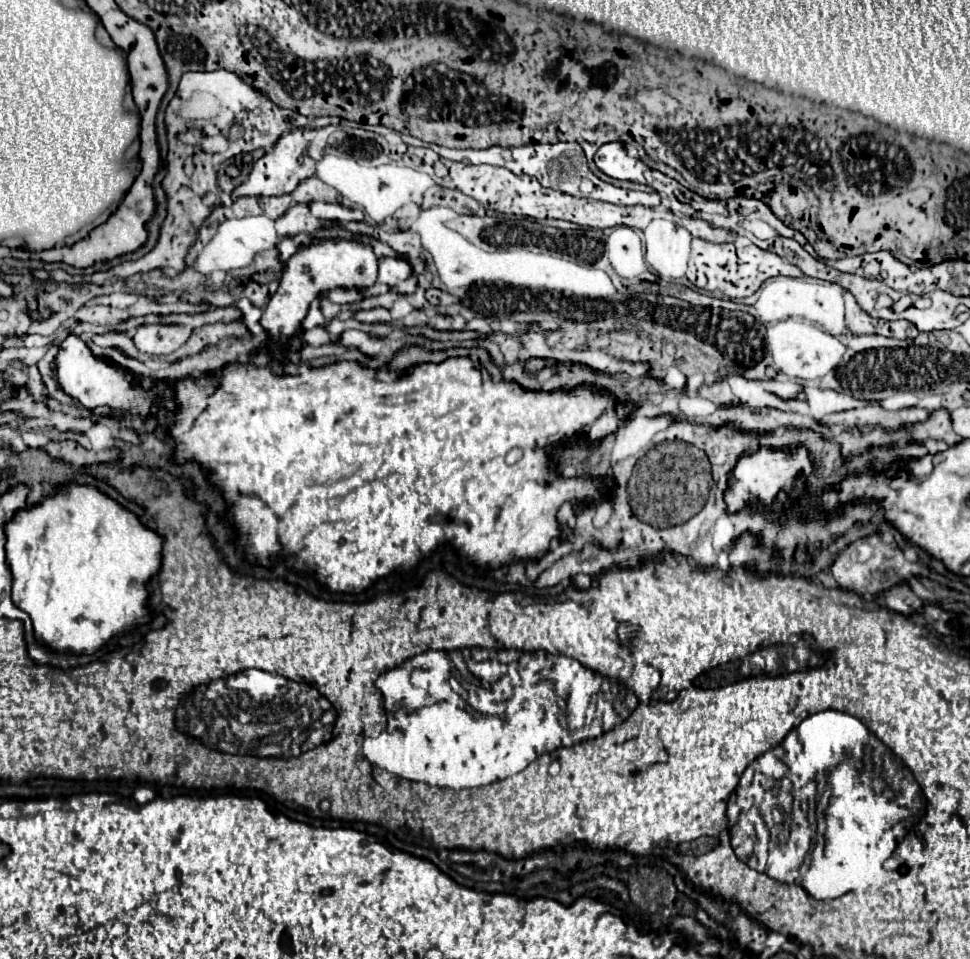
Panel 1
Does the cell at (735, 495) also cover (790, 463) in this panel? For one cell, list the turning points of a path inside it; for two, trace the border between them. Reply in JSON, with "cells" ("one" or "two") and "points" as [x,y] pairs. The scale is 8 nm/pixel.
{"cells":"one","points":[[764,473]]}

